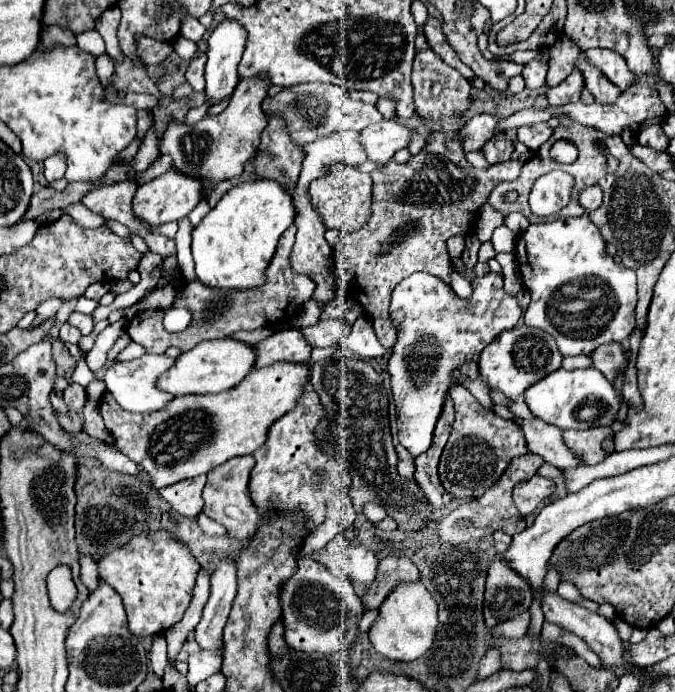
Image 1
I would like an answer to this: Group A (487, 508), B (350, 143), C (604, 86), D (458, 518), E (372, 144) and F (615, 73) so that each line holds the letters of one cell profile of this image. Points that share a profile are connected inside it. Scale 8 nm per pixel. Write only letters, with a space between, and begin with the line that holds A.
A D
B
C
E
F

